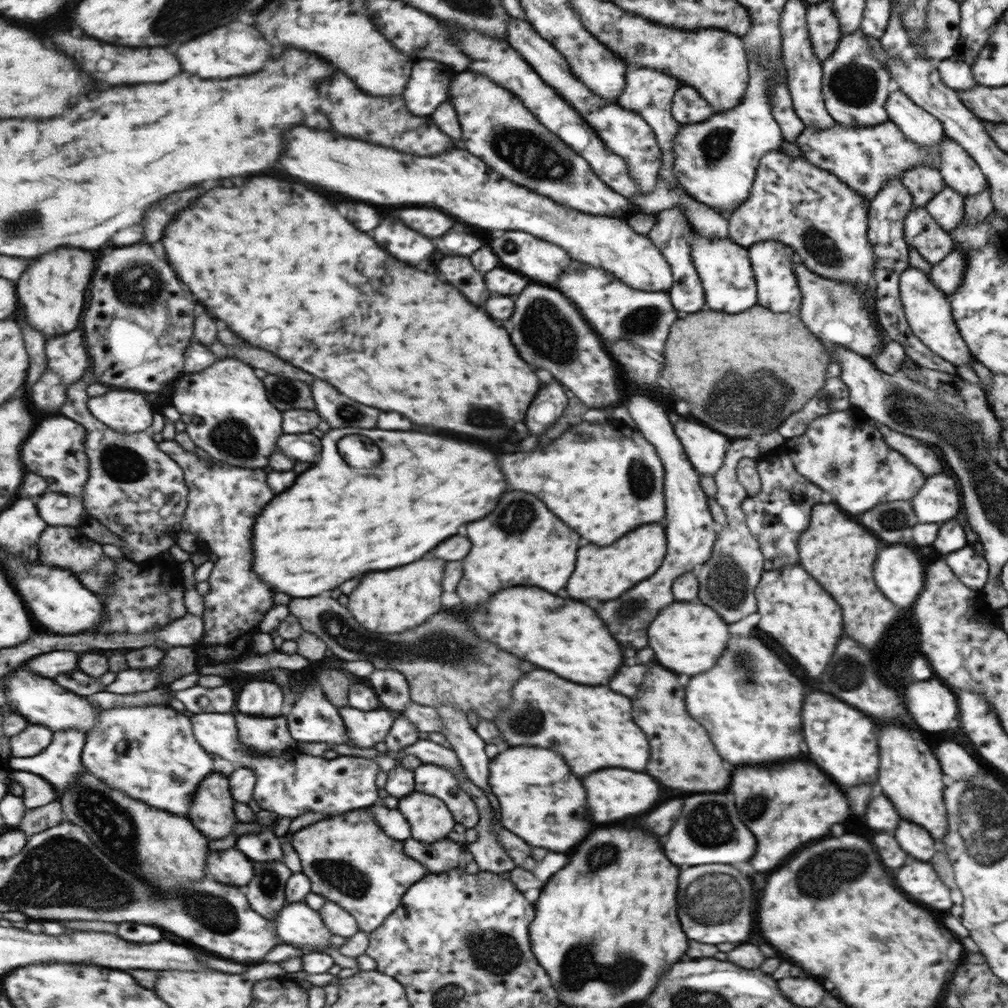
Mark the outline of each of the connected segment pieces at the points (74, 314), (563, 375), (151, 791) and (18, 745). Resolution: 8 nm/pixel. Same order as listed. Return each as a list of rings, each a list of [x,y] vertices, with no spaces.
[[[63,248],[39,256],[37,262],[33,262],[33,266],[27,268],[23,280],[19,280],[19,298],[25,306],[27,322],[49,338],[63,336],[81,328],[87,288],[91,284],[93,272],[95,258],[87,250]]]
[[[543,284],[527,286],[527,290],[515,298],[515,310],[509,320],[513,322],[511,338],[515,338],[515,346],[523,350],[523,358],[535,368],[549,370],[553,378],[567,386],[587,408],[603,408],[609,404],[611,409],[619,402],[615,364],[603,350],[599,338],[591,332],[585,320],[581,320],[579,312],[557,289]]]
[[[169,705],[103,710],[98,720],[83,749],[85,768],[111,788],[125,790],[129,798],[189,819],[195,792],[215,772],[213,758],[193,734],[191,720]]]
[[[30,724],[21,734],[10,737],[12,756],[19,758],[37,756],[49,747],[54,736],[53,730],[49,730],[43,725]]]

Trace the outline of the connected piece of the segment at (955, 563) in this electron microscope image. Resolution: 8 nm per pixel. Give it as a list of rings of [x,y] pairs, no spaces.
[[[965,545],[957,552],[947,554],[944,560],[950,569],[959,578],[959,581],[970,587],[971,590],[981,592],[987,580],[987,564],[981,554]]]

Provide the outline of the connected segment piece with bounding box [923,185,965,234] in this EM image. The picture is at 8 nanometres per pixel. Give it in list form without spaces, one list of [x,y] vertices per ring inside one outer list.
[[[946,185],[923,207],[947,234],[965,217],[964,198]]]

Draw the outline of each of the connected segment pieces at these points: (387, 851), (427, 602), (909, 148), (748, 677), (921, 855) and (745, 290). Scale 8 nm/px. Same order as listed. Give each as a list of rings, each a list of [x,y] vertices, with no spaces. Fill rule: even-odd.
[[[355,809],[351,813],[331,815],[303,827],[293,835],[291,842],[301,860],[301,871],[311,879],[312,890],[351,912],[357,919],[359,931],[367,934],[381,926],[385,917],[397,908],[399,899],[409,886],[427,876],[427,870],[419,862],[403,854],[403,841],[395,842],[381,830],[375,818],[371,818],[369,810]]]
[[[419,560],[411,562],[411,566],[401,566],[387,572],[367,574],[359,588],[351,594],[351,602],[347,604],[355,620],[369,632],[377,634],[399,634],[425,622],[431,614],[443,610],[439,602],[441,594],[441,570],[443,560]]]
[[[887,120],[878,125],[865,127],[857,127],[857,125],[845,126],[837,122],[827,129],[807,126],[797,135],[795,144],[799,149],[800,155],[809,163],[820,170],[825,170],[828,174],[835,175],[841,183],[845,183],[863,201],[871,201],[882,189],[882,185],[888,178],[896,178],[899,181],[900,174],[906,173],[907,170],[915,167],[915,165],[935,167],[933,161],[939,160],[939,145],[941,145],[941,141],[934,146],[917,146],[915,142],[911,142],[910,139],[906,138],[906,135],[899,130],[894,122]]]
[[[731,636],[731,650],[723,654],[723,662],[709,670],[707,674],[699,674],[699,678],[691,678],[685,688],[685,708],[689,716],[706,731],[711,730],[711,738],[715,738],[715,746],[719,746],[719,754],[727,758],[731,764],[775,764],[791,760],[799,754],[801,736],[801,704],[803,704],[803,686],[791,676],[785,664],[769,652],[757,638],[737,638]]]
[[[899,820],[894,830],[893,836],[897,844],[911,858],[927,862],[936,852],[934,839],[927,834],[924,828],[919,828],[919,826],[915,826],[911,822],[905,822],[905,820]]]
[[[691,228],[691,261],[704,292],[704,302],[711,310],[729,314],[743,312],[758,304],[757,279],[751,266],[750,251],[727,239],[707,239],[698,236]]]

